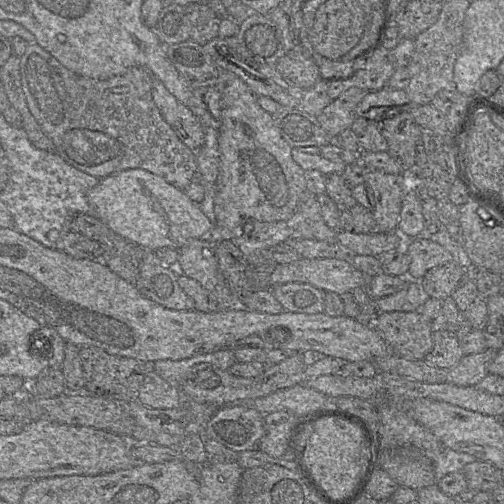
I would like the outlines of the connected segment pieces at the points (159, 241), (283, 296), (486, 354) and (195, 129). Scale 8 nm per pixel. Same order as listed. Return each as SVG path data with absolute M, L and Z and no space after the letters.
M127 169L109 175L89 190L91 215L124 239L149 251L160 247L180 249L188 242L208 237L214 225L199 204L162 177L144 169Z
M288 282L273 286L271 291L286 311L307 314L324 312L324 291L310 284Z
M490 349L464 355L459 363L447 371L447 381L458 386L477 386L489 373L489 364L498 350Z
M153 78L152 98L163 119L179 139L193 152L197 152L205 138L204 127L199 119L155 78Z

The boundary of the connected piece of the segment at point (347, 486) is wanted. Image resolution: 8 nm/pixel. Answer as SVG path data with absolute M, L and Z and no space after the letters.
M324 416L306 423L296 440L304 465L333 499L349 495L368 468L370 453L365 432L361 425L345 417Z

